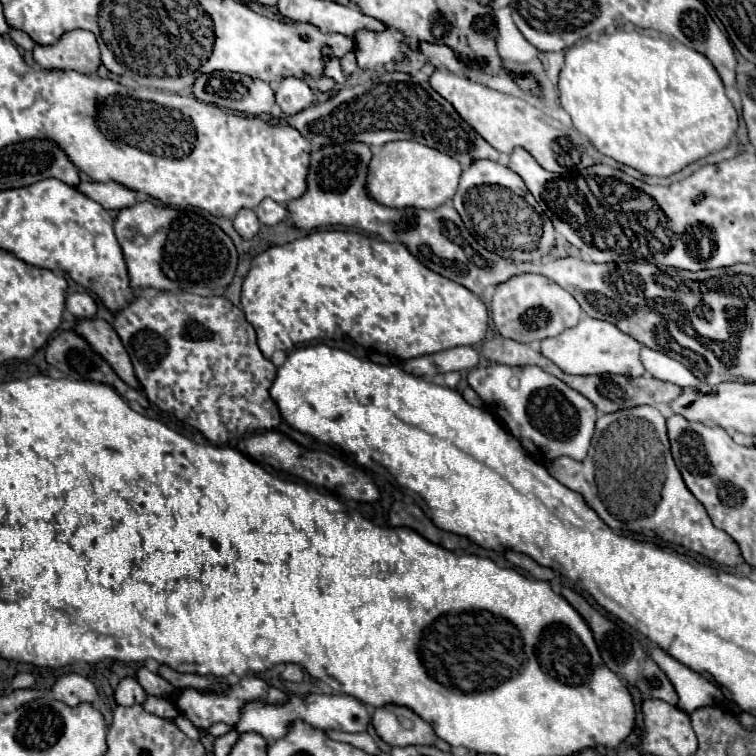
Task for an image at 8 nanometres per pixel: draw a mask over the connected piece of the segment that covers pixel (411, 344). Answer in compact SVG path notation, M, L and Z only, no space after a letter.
M315 231L257 255L243 283L241 305L247 321L257 331L257 345L267 359L277 349L289 351L313 339L339 341L349 337L367 351L407 361L459 345L481 343L489 321L489 311L477 295L421 265L401 243L385 243L351 231Z

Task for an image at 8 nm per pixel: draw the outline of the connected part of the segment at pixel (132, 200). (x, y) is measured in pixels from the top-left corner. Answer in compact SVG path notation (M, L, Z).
M85 181L77 187L81 193L89 195L93 201L101 203L105 209L123 209L137 203L137 191L119 185L115 181L109 183L97 183L97 181Z

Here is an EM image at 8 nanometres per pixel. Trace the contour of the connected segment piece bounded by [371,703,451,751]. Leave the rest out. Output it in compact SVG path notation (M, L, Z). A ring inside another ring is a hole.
M393 703L377 707L371 717L371 723L375 727L375 733L391 747L433 745L443 751L451 749L445 741L441 741L435 735L433 727L427 721L423 721L417 713L413 713L409 707L401 707Z

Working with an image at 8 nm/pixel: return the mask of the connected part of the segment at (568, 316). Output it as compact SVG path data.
M535 273L513 275L513 279L499 283L491 301L491 317L495 329L503 337L515 339L519 343L533 343L547 337L555 337L561 331L575 327L581 315L581 305L577 303L577 299L573 299L573 295L569 295L555 281Z

